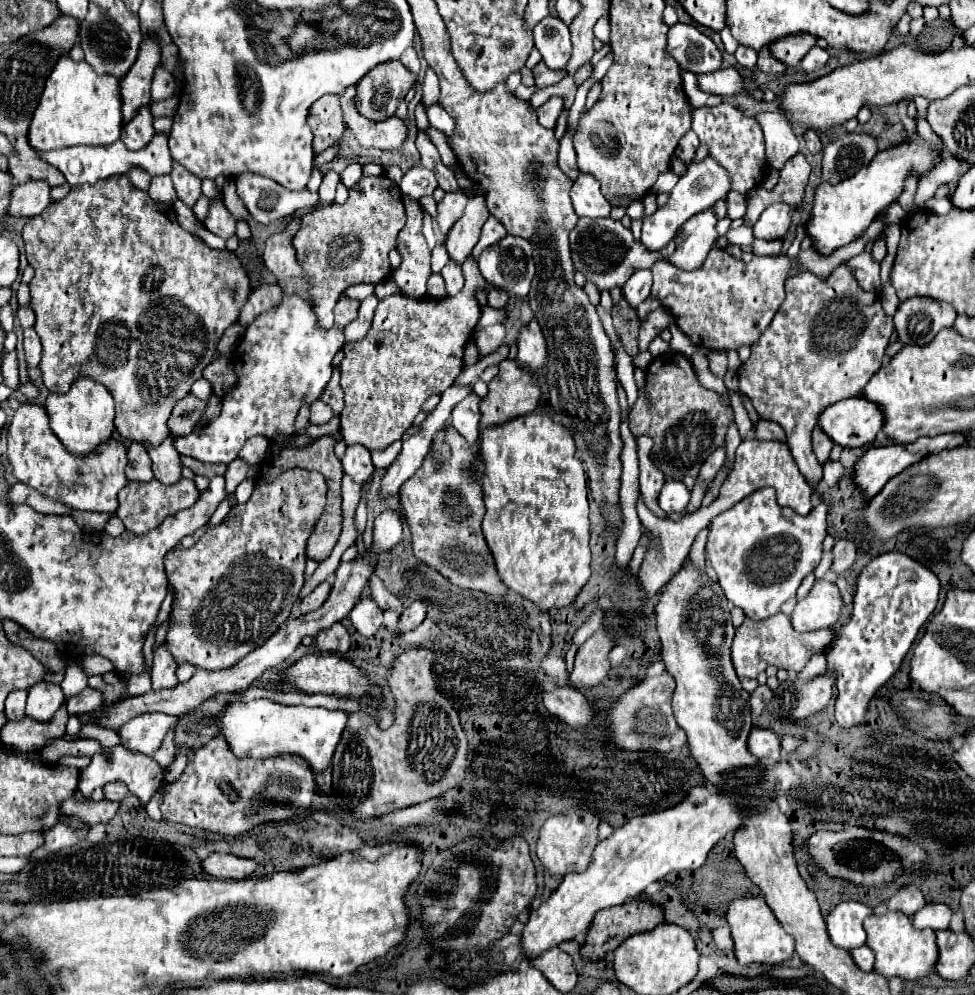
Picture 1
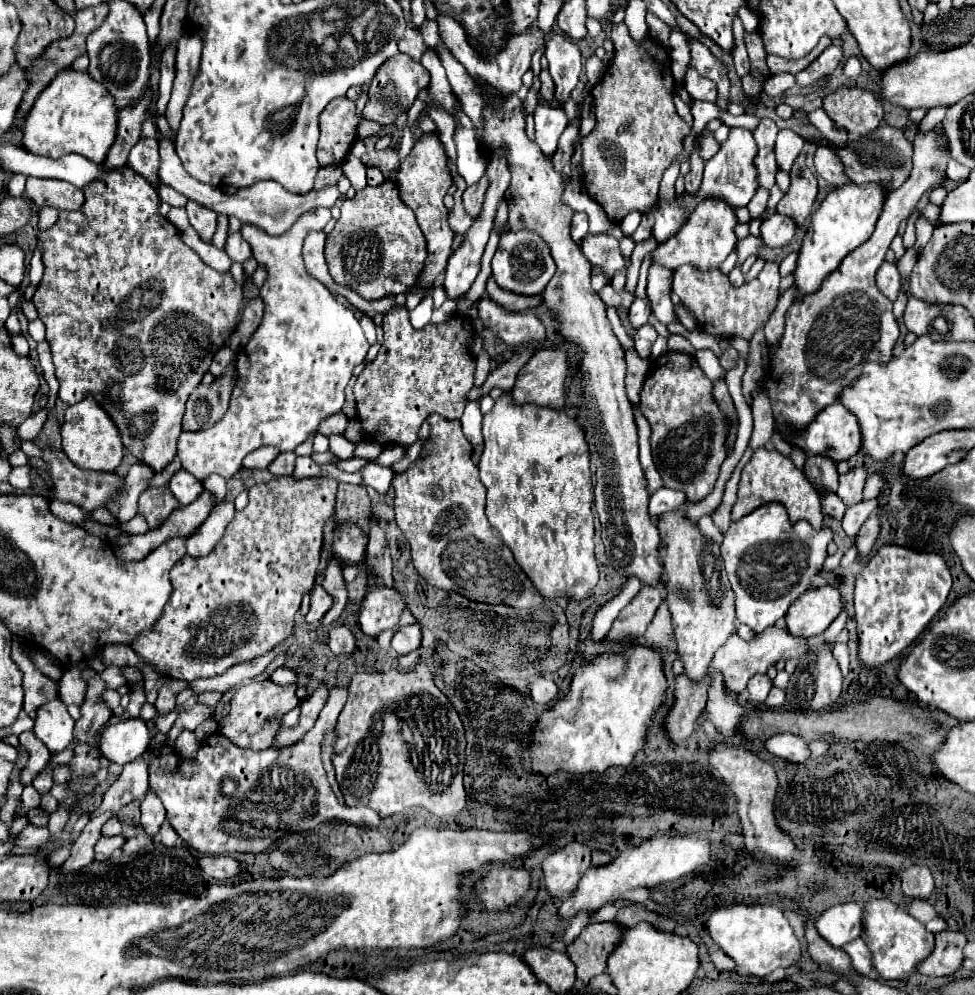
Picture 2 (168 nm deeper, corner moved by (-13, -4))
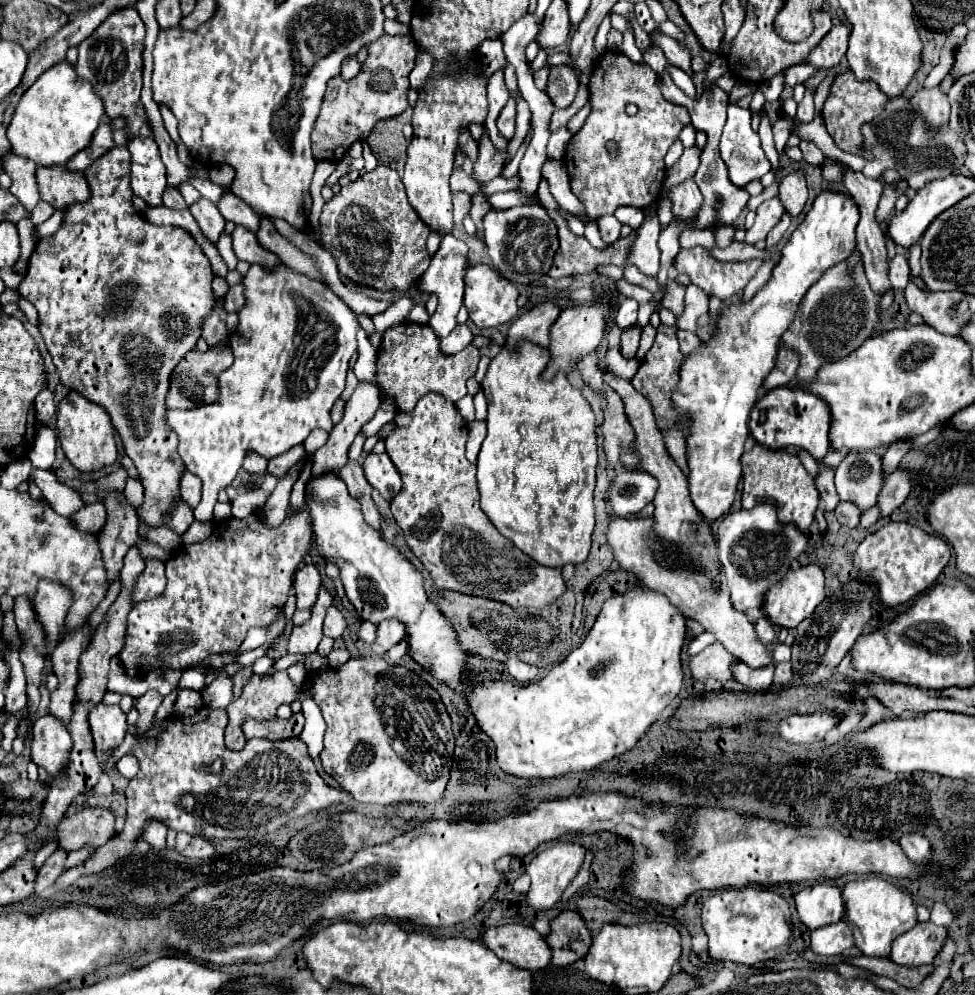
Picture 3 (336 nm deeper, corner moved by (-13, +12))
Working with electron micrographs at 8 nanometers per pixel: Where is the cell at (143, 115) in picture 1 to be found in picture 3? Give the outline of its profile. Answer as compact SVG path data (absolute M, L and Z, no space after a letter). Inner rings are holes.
M135 136L127 144L131 152L131 182L135 196L143 198L149 206L161 204L161 194L167 188L165 164L153 138Z

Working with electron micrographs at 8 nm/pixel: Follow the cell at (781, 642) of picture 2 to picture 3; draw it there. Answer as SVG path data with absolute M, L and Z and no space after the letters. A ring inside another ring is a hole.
M719 642L709 644L703 652L693 656L693 660L689 662L691 676L693 676L693 680L697 680L701 684L707 684L707 680L725 684L727 680L731 680L733 664L737 664L737 660L739 658L725 652L723 644L719 644Z

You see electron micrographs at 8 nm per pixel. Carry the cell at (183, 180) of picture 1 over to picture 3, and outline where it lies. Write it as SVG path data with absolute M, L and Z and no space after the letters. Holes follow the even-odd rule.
M201 198L199 202L195 202L193 206L189 206L193 218L197 220L199 228L203 230L203 234L213 242L217 244L217 238L219 234L223 232L223 226L225 226L225 218L221 216L221 212L217 212L215 204Z

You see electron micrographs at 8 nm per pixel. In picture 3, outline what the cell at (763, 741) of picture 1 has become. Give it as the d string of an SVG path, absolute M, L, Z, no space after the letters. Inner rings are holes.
M815 712L807 716L787 716L779 724L779 736L793 744L811 744L825 738L829 730L839 722L835 712Z

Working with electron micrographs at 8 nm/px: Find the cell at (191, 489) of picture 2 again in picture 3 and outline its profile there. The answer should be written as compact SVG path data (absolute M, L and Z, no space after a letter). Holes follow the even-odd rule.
M189 470L183 472L179 490L181 490L181 498L183 498L191 508L195 508L195 506L199 504L199 500L201 500L201 478L193 476Z

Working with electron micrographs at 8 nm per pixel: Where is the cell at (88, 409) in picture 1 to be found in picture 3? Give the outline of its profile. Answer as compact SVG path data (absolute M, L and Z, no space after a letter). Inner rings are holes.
M69 392L59 402L57 430L59 430L59 440L65 450L65 456L81 472L97 472L101 468L115 464L115 460L119 458L115 428L113 428L113 422L109 420L109 414L101 406L85 400L85 396L81 396L79 392Z

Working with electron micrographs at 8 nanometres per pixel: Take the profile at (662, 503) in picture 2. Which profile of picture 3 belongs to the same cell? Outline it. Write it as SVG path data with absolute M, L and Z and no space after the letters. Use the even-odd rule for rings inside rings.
M623 472L609 488L607 500L615 514L627 516L641 512L653 500L655 492L657 480L653 480L647 472Z

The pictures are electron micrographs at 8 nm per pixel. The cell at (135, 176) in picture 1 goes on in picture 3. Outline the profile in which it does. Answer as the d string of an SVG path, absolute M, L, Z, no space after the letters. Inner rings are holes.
M189 182L179 184L179 188L177 188L177 190L181 192L181 196L185 198L185 202L187 202L189 206L191 206L195 200L199 200L199 196L201 196L201 194L199 194L199 192L197 192L197 190L195 190L195 188L189 184Z

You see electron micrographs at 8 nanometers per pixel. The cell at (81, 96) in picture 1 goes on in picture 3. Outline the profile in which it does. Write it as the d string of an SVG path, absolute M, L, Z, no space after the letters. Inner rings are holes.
M63 60L41 74L37 82L21 96L7 128L11 152L31 158L39 166L63 166L77 152L81 152L81 148L89 146L103 114L105 106L101 104L101 96L93 92L93 86L87 84L87 80L77 76L73 64Z

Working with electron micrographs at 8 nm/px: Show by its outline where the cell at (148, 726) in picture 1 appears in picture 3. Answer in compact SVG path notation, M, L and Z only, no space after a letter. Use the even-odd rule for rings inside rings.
M97 704L89 712L89 726L95 738L95 748L99 752L115 750L125 740L129 730L127 714L121 710L121 706L107 704Z

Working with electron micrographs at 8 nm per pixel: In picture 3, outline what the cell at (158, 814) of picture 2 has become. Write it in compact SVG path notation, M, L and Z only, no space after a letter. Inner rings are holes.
M149 820L149 824L145 824L145 832L143 832L145 842L149 842L155 850L161 850L165 846L165 838L167 838L167 828L165 824L161 824L161 820Z

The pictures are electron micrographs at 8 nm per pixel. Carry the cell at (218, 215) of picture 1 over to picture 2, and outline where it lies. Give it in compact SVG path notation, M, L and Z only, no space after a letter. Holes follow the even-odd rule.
M235 232L235 234L231 234L231 236L227 238L225 252L229 254L229 258L231 258L233 262L239 262L239 264L243 264L245 260L251 258L251 248L249 248L249 244L241 238L239 232Z

